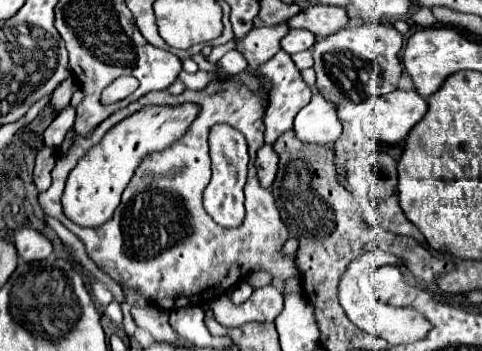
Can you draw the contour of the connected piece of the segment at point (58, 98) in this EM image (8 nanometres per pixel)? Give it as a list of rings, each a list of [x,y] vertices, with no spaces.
[[[68,77],[68,79],[64,79],[56,89],[54,89],[54,93],[52,93],[52,105],[60,111],[60,109],[64,109],[66,105],[70,105],[70,97],[72,97],[72,93],[78,89],[78,85],[76,85],[76,79],[72,79],[72,77]]]

